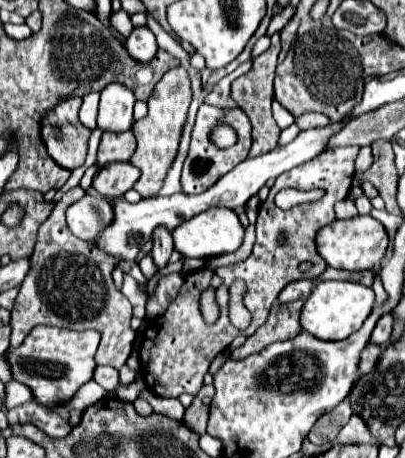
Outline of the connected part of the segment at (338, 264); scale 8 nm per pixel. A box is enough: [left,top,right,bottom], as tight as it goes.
[317,215,389,271]

